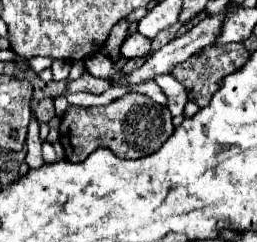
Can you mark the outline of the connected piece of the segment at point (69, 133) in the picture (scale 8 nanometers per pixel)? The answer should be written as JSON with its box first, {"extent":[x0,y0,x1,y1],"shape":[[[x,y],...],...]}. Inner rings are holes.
{"extent":[60,91,172,161],"shape":[[[132,91],[104,107],[68,107],[60,123],[60,143],[68,161],[84,161],[98,147],[106,147],[122,159],[140,159],[156,153],[172,131],[170,111],[150,97]]]}

